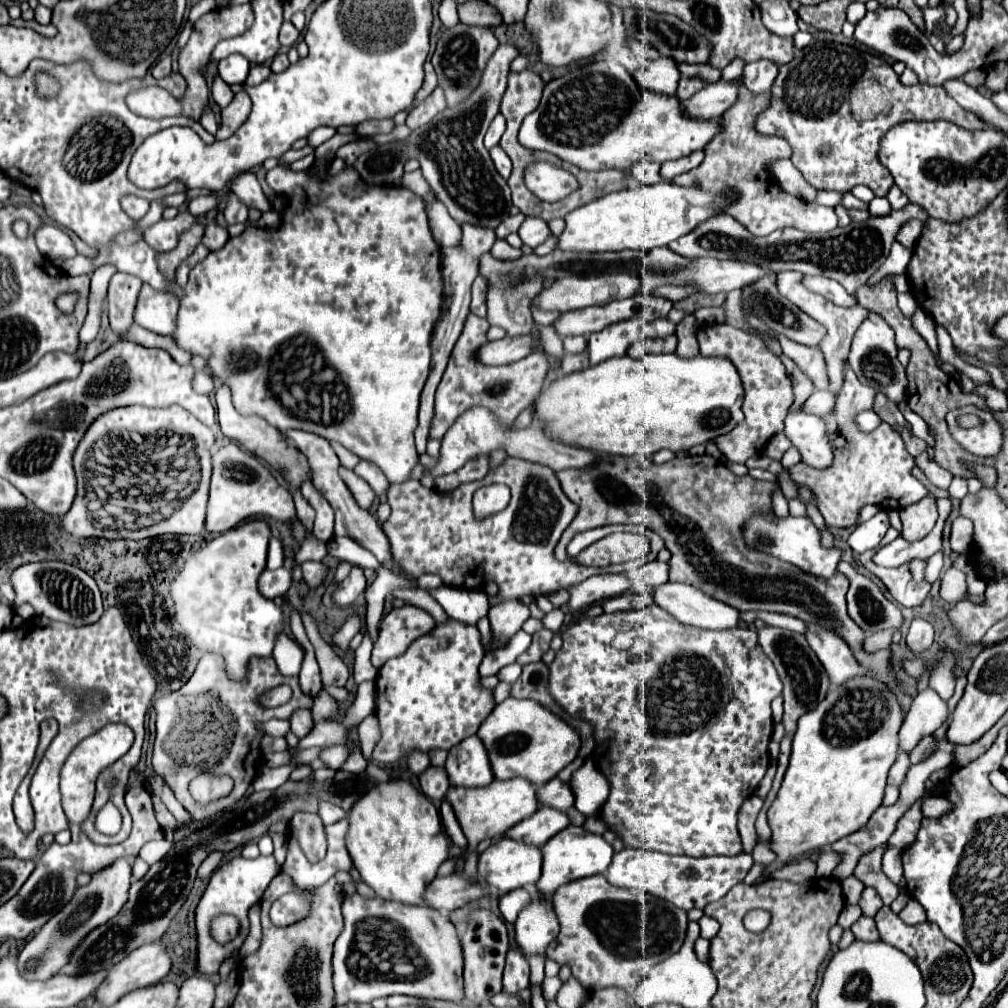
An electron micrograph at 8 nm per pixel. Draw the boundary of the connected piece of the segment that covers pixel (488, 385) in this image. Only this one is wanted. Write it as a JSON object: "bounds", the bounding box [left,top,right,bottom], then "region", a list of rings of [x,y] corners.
{"bounds":[430,312,550,438],"region":[[[472,312],[468,314],[464,330],[452,350],[448,368],[436,390],[436,416],[432,420],[430,438],[442,438],[446,430],[454,424],[454,420],[470,406],[486,406],[502,420],[502,424],[512,424],[518,418],[518,414],[538,398],[544,384],[544,376],[550,368],[546,354],[532,352],[530,356],[506,366],[480,364],[476,354],[488,342],[488,336],[486,336],[488,328],[490,328],[490,322],[486,318],[480,318]]]}

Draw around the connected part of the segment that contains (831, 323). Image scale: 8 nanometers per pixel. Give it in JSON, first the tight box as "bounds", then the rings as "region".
{"bounds":[778,272,866,396],"region":[[[780,272],[778,274],[778,290],[784,298],[788,298],[792,304],[796,304],[802,312],[806,312],[808,316],[816,318],[824,328],[826,328],[826,336],[824,340],[820,342],[818,350],[824,354],[824,362],[826,362],[826,372],[828,372],[828,380],[830,380],[830,386],[828,390],[836,396],[844,384],[844,372],[846,372],[846,358],[848,358],[848,350],[850,350],[850,342],[852,342],[852,336],[856,332],[856,328],[860,326],[860,322],[866,318],[866,310],[860,306],[860,308],[842,308],[842,306],[836,306],[828,300],[824,300],[824,296],[816,294],[816,292],[810,292],[808,288],[804,288],[802,284],[802,278],[804,274],[800,272]]]}

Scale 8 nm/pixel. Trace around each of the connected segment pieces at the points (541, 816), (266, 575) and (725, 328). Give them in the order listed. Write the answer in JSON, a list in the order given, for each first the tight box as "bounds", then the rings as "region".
[{"bounds":[506,806,570,846],"region":[[[542,806],[530,818],[518,822],[506,836],[542,846],[568,826],[570,826],[570,818],[566,812],[560,812],[558,808],[552,808],[552,806]]]},{"bounds":[258,568,292,598],"region":[[[278,568],[278,570],[264,570],[260,574],[258,580],[260,592],[266,598],[276,598],[276,596],[284,596],[288,592],[288,588],[292,586],[292,572],[286,568]]]},{"bounds":[696,324,794,464],"region":[[[708,324],[708,326],[698,328],[696,338],[700,344],[702,356],[730,358],[742,378],[742,384],[744,384],[742,410],[744,410],[746,418],[732,432],[720,436],[720,438],[714,438],[714,442],[720,448],[720,452],[724,454],[724,458],[744,464],[750,456],[758,454],[772,436],[776,436],[784,430],[784,416],[794,402],[792,382],[790,382],[780,358],[776,354],[772,354],[760,338],[756,338],[744,330],[738,330],[730,324]]]}]

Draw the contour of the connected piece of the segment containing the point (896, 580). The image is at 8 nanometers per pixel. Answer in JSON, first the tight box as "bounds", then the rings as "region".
{"bounds":[860,552,932,606],"region":[[[864,552],[860,554],[860,562],[866,570],[870,570],[872,574],[876,574],[888,588],[888,592],[892,594],[892,598],[902,604],[902,606],[918,606],[924,602],[924,598],[928,596],[932,584],[928,584],[924,580],[924,568],[926,562],[924,560],[912,560],[910,564],[904,564],[900,568],[892,568],[888,570],[888,576],[884,574],[886,570],[876,566],[872,562],[874,552]]]}

